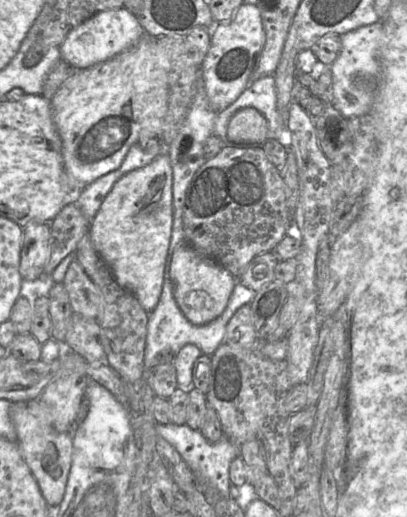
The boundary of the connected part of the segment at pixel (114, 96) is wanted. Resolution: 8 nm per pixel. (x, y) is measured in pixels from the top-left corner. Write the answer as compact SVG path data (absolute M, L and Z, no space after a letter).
M144 36L134 46L117 54L102 63L94 66L75 69L75 72L66 79L59 90L51 100L52 118L56 129L62 140L62 155L64 160L64 168L69 177L69 194L67 195L67 203L75 203L83 188L92 183L97 178L119 168L124 161L130 147L138 142L139 134L143 129L149 129L159 134L161 139L161 131L165 116L168 110L168 71L170 63L165 49L158 43L158 37Z

